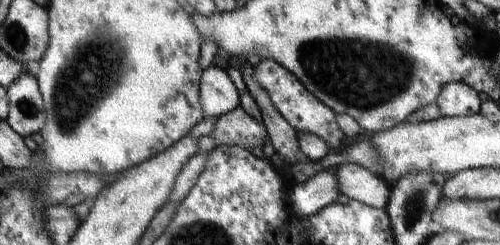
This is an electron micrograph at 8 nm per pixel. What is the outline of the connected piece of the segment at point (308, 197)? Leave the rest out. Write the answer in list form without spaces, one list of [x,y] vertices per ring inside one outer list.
[[[327,169],[319,171],[307,181],[293,184],[289,195],[293,213],[301,219],[307,219],[335,203],[340,194],[335,181],[335,173],[332,169]]]

